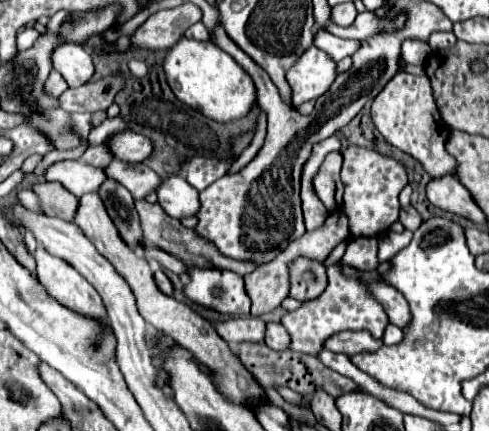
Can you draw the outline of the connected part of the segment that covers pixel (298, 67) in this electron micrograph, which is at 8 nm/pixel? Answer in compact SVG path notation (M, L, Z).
M309 47L285 73L291 87L291 105L299 107L305 101L321 97L335 81L335 63L317 47Z

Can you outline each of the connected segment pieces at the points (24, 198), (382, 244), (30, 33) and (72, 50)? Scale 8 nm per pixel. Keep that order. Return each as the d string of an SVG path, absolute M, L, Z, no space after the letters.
M21 189L21 191L17 193L17 199L19 199L19 203L21 203L23 207L27 207L27 209L33 209L33 211L37 211L37 213L39 213L37 197L35 197L35 193L33 193L31 189Z
M387 231L378 237L378 259L379 261L387 261L389 257L393 257L393 253L401 251L409 241L411 241L413 233L411 231L403 231L403 233L393 233Z
M25 27L25 29L19 31L19 35L17 35L17 49L21 51L21 49L33 47L33 43L37 41L37 37L39 37L39 33L37 33L33 27Z
M63 43L53 51L53 69L57 69L69 87L85 85L93 75L91 53L85 47Z

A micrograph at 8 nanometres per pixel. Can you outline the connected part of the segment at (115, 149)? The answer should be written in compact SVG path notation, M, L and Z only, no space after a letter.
M121 131L113 137L109 137L105 141L105 145L109 147L109 151L115 159L121 159L125 163L143 163L153 151L151 141L133 131Z

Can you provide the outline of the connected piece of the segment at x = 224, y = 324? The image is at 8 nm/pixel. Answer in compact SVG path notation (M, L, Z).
M233 317L225 321L213 323L217 335L231 343L243 343L243 341L263 341L265 323L259 317Z

